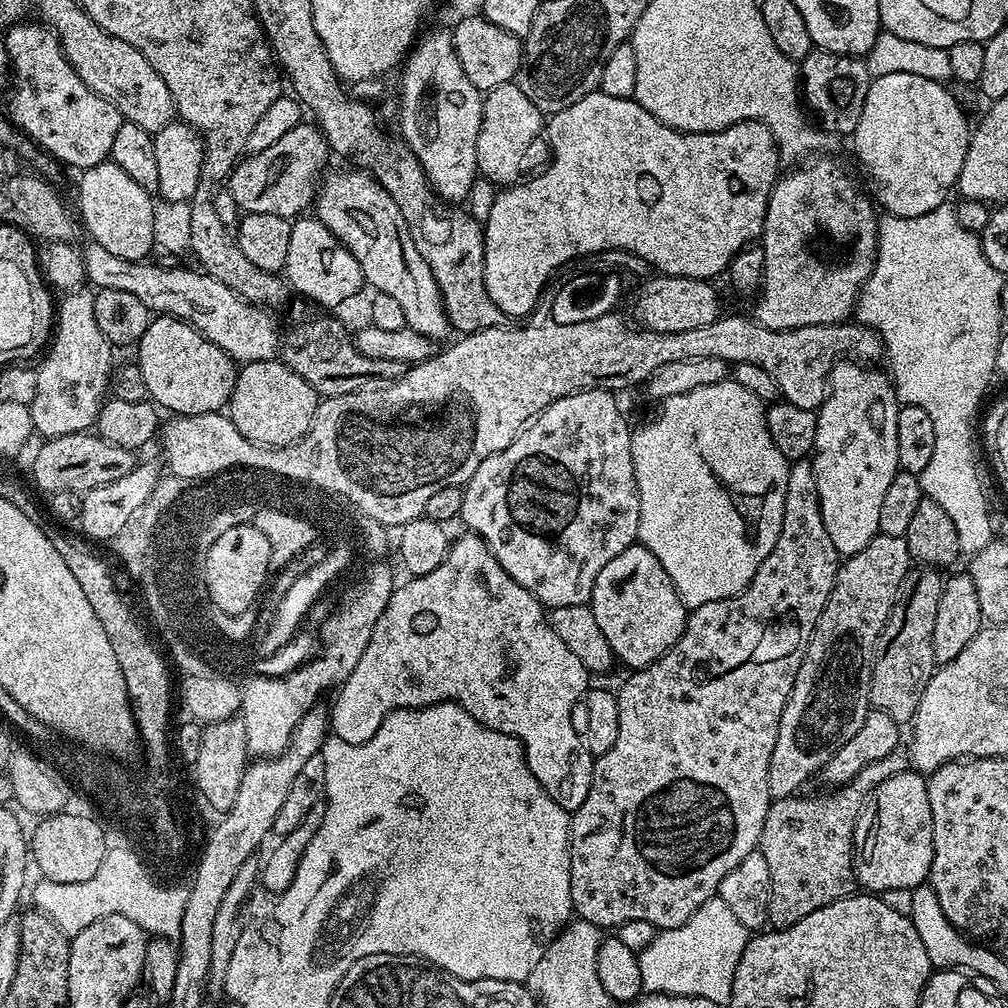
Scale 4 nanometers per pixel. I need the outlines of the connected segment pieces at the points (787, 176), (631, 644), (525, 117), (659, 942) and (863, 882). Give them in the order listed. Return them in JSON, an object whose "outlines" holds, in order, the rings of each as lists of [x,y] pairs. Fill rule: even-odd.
{"outlines":[[[[824,158],[809,159],[785,171],[768,195],[764,231],[758,241],[764,249],[764,277],[755,297],[754,319],[770,330],[845,323],[853,315],[860,290],[876,261],[878,212],[873,201],[867,195],[856,196],[855,182],[834,161],[820,159]]],[[[639,542],[610,558],[610,562],[598,570],[590,607],[598,630],[602,630],[606,642],[610,642],[613,657],[619,663],[621,660],[628,670],[653,664],[684,633],[686,609],[674,582],[670,582],[670,574],[662,570],[662,562]]],[[[514,82],[510,84],[503,84],[494,90],[490,90],[484,96],[484,109],[482,110],[482,126],[478,130],[478,146],[476,147],[476,170],[483,179],[489,180],[492,184],[497,186],[511,186],[521,179],[520,163],[524,160],[524,155],[528,152],[528,147],[536,140],[536,135],[541,135],[542,129],[545,127],[545,117],[536,109],[534,102],[530,102],[530,98],[526,98],[526,94],[522,94],[522,90]]],[[[719,894],[710,899],[682,926],[657,931],[656,937],[638,953],[642,970],[643,991],[651,994],[661,992],[667,996],[693,996],[710,998],[710,1002],[727,1005],[730,990],[734,986],[734,970],[742,950],[746,950],[750,939],[750,929],[742,926],[738,918],[722,902]]],[[[915,770],[886,778],[865,800],[856,819],[852,869],[857,885],[872,894],[918,888],[927,881],[933,858],[934,818],[930,818],[927,779]]]]}

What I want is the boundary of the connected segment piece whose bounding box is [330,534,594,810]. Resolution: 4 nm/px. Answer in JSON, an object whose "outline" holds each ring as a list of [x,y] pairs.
{"outline":[[[475,534],[463,535],[457,540],[455,537],[449,543],[448,553],[440,566],[430,570],[430,574],[405,579],[405,584],[401,588],[399,585],[393,591],[390,602],[386,602],[386,610],[382,610],[382,618],[378,618],[378,622],[374,622],[374,634],[370,634],[370,646],[366,646],[362,658],[358,658],[358,666],[354,666],[354,670],[344,679],[343,684],[339,685],[338,691],[335,693],[335,696],[337,695],[336,701],[330,704],[331,735],[336,736],[342,742],[361,744],[374,738],[378,726],[382,726],[384,719],[391,712],[397,712],[399,708],[425,708],[431,704],[445,702],[461,704],[478,722],[520,741],[524,745],[524,757],[528,763],[530,774],[534,774],[534,778],[538,778],[542,790],[546,790],[546,794],[550,794],[550,798],[554,798],[554,802],[558,802],[558,806],[575,810],[578,806],[582,806],[582,802],[586,802],[594,763],[592,753],[584,745],[583,735],[578,731],[577,725],[576,728],[572,725],[572,711],[575,708],[577,711],[582,697],[590,688],[588,668],[582,666],[582,662],[578,662],[578,658],[566,646],[566,642],[562,642],[562,638],[558,638],[558,634],[554,634],[554,630],[548,625],[545,605],[532,596],[530,590],[518,586],[518,582],[514,582],[514,578],[510,578],[510,574],[506,574],[506,570],[502,570],[498,558],[494,558],[494,554],[488,549],[487,542]]]}

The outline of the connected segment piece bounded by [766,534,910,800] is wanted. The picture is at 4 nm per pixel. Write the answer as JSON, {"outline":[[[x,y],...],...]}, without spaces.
{"outline":[[[877,534],[866,547],[862,550],[858,550],[858,554],[847,557],[836,571],[836,581],[830,590],[830,598],[822,610],[818,622],[812,626],[812,637],[808,639],[808,648],[804,652],[804,661],[800,663],[800,669],[798,670],[796,681],[792,687],[792,693],[786,702],[786,706],[782,710],[782,718],[780,719],[780,725],[778,726],[778,738],[774,742],[774,754],[770,754],[770,770],[766,774],[768,795],[772,800],[781,800],[787,796],[797,795],[797,793],[803,789],[800,787],[802,787],[815,772],[817,775],[817,773],[823,769],[824,764],[830,762],[830,758],[833,754],[842,746],[846,746],[846,742],[850,742],[850,738],[854,738],[854,734],[858,734],[862,722],[866,722],[866,718],[870,711],[868,687],[870,686],[870,670],[872,669],[872,650],[876,646],[876,640],[879,638],[880,632],[886,626],[886,618],[894,606],[894,598],[898,594],[898,586],[902,582],[904,575],[908,573],[909,567],[910,557],[908,554],[907,539],[903,536],[881,536]]]}

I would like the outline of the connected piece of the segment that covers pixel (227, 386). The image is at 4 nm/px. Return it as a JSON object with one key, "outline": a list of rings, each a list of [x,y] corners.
{"outline":[[[161,315],[149,319],[148,329],[146,334],[142,334],[138,351],[138,363],[148,395],[165,413],[197,416],[219,412],[232,396],[237,365],[225,352],[218,350],[214,342],[210,342],[186,322]]]}

